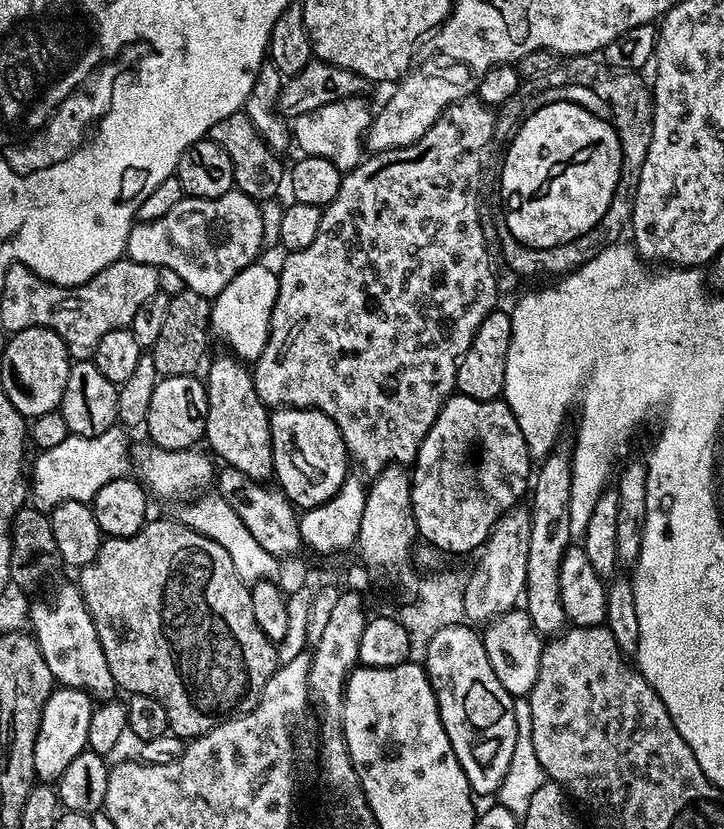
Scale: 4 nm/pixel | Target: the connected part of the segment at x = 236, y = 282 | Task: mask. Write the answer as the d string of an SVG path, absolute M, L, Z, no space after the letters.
M263 262L246 266L212 300L211 335L228 343L227 351L237 360L255 362L262 354L268 341L268 327L274 310L274 302L278 298L279 275L272 272Z

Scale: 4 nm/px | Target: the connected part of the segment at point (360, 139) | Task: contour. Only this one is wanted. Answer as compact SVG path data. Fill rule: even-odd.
M355 96L330 106L322 106L310 114L302 114L294 120L294 144L303 155L326 158L338 166L341 174L352 171L360 165L366 152L368 127L372 125L373 109L368 109L367 99Z

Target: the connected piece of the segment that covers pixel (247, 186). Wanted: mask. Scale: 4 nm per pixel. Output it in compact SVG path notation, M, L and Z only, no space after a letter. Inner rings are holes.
M243 110L230 114L230 118L222 118L222 122L214 122L214 126L210 126L207 139L222 146L222 150L226 150L230 157L235 191L246 194L257 202L268 202L276 198L280 188L282 192L286 184L286 164L284 168L281 157L263 140L262 134L255 129L254 122Z

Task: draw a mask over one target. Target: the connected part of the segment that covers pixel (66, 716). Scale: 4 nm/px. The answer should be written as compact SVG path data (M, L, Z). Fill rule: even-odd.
M57 687L42 710L38 742L34 742L34 770L37 781L58 782L66 774L66 766L88 748L90 714L94 701L88 693L77 688Z

